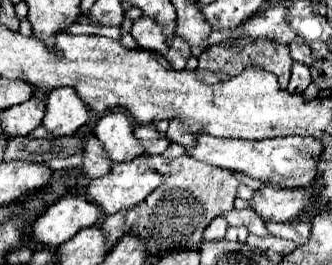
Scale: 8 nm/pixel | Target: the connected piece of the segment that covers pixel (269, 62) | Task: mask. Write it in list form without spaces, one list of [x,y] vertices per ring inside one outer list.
[[[238,38],[238,40],[224,40],[220,44],[214,44],[212,48],[204,50],[198,56],[198,74],[210,74],[210,82],[214,82],[214,78],[228,78],[228,74],[238,74],[238,70],[246,64],[254,64],[254,66],[262,66],[262,70],[270,70],[272,74],[276,74],[280,88],[288,86],[288,78],[290,78],[290,66],[292,66],[292,56],[290,56],[290,48],[288,44],[280,44],[280,42],[272,42],[268,38]]]

